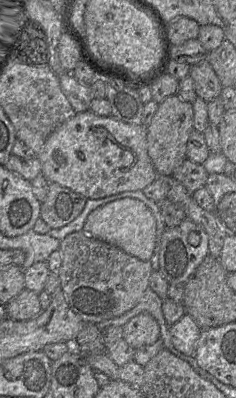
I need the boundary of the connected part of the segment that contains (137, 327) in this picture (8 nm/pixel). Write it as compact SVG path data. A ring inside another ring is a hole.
M140 313L123 326L123 340L133 349L150 345L160 339L158 322L148 313Z

